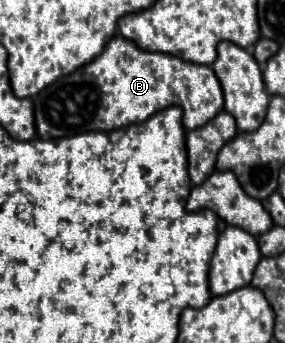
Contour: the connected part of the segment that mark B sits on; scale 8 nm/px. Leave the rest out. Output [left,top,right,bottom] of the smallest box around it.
[32,36,222,138]

